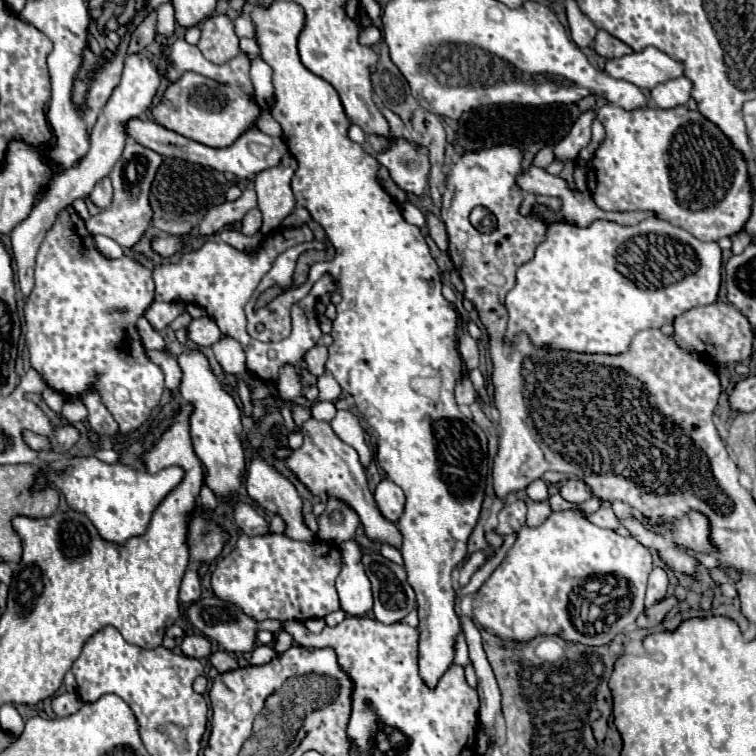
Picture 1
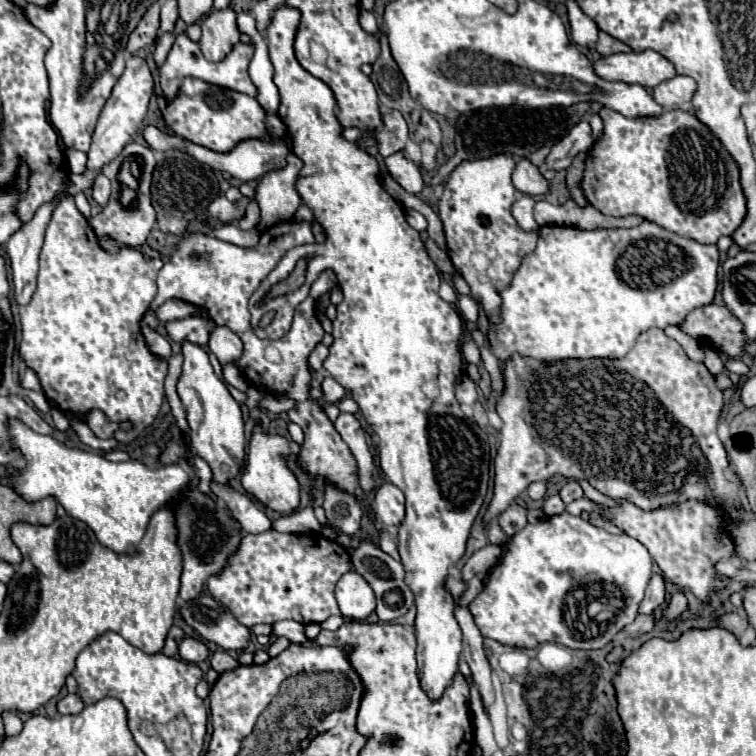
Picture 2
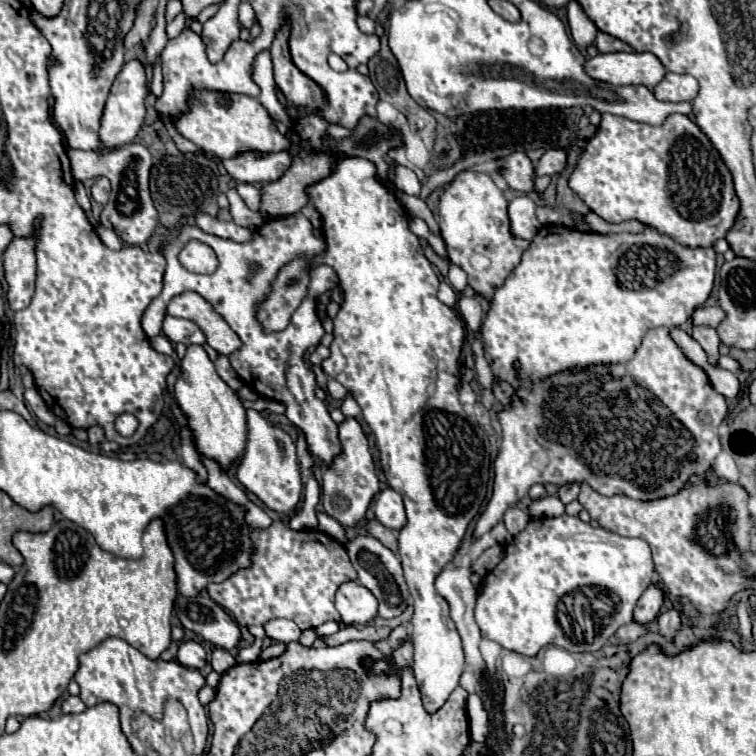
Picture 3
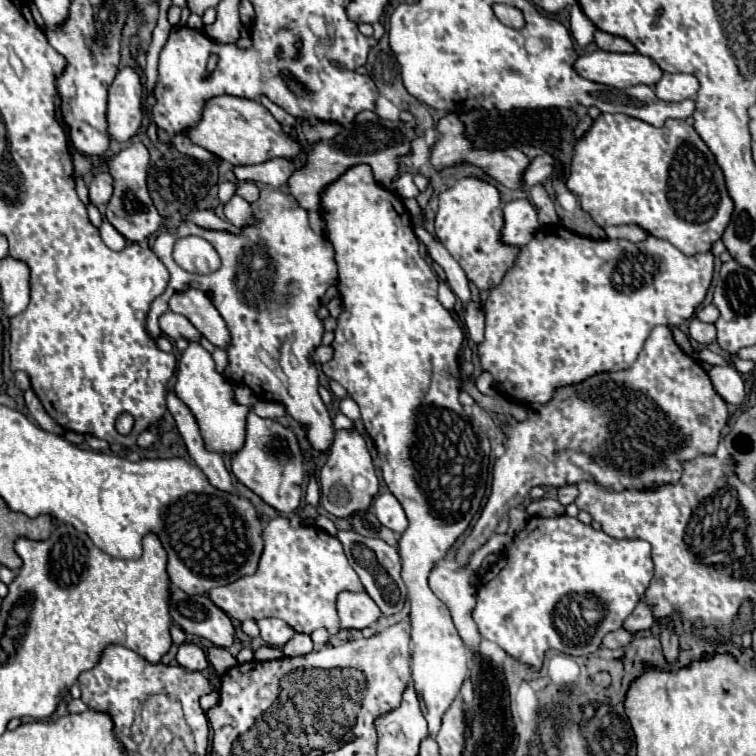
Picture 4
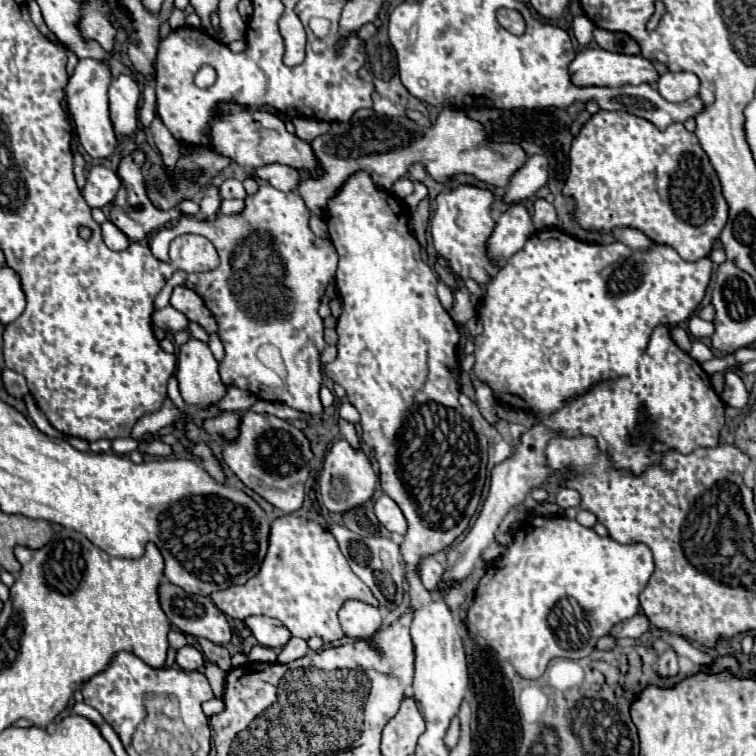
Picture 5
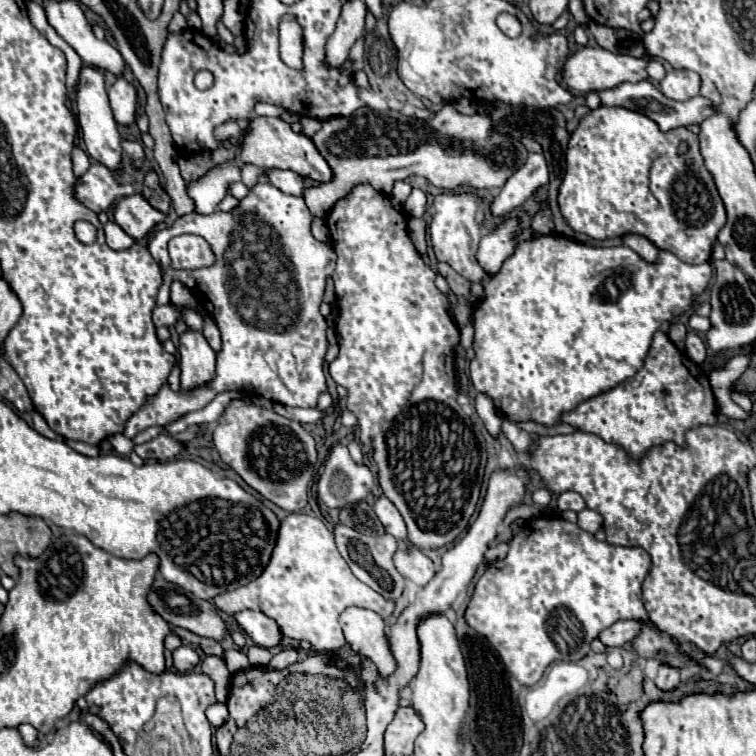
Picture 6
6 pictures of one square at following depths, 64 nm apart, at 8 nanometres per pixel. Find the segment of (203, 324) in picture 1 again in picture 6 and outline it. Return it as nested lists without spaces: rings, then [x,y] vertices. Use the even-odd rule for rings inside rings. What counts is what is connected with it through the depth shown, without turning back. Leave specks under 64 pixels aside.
[[[172,304],[166,306],[156,306],[152,310],[152,320],[156,326],[174,326],[178,320],[178,312],[174,310]]]

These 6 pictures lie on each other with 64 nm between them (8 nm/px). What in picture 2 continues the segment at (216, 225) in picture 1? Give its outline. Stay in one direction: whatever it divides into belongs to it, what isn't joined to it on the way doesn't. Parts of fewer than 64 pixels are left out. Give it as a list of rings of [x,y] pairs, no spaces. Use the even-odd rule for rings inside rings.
[[[218,196],[210,204],[210,214],[220,222],[232,222],[232,220],[238,220],[244,214],[244,208],[238,206],[238,204],[232,204],[230,200],[226,200],[226,196]]]

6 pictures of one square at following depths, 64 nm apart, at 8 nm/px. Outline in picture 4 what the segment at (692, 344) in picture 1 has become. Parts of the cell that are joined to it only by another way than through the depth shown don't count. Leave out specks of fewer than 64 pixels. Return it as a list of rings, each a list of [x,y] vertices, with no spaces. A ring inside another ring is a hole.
[[[714,304],[704,306],[704,308],[700,308],[700,310],[696,312],[696,318],[702,320],[702,322],[716,322],[716,318],[718,318],[718,308],[716,308]]]

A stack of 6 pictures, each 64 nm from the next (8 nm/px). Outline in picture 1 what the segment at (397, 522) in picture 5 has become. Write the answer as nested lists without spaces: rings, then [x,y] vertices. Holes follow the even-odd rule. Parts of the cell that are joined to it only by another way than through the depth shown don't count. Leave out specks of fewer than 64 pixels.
[[[382,480],[376,486],[374,502],[376,502],[380,514],[386,520],[390,520],[392,524],[396,524],[398,518],[402,516],[402,512],[404,512],[404,492],[402,492],[400,486],[396,486],[390,480]]]

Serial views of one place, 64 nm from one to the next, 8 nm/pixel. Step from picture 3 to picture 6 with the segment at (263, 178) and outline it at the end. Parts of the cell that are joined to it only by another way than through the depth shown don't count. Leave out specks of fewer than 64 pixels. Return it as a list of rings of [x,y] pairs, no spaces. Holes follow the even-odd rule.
[[[268,170],[266,174],[268,174],[270,182],[272,182],[278,190],[282,190],[282,192],[286,192],[286,194],[292,194],[292,196],[302,196],[302,194],[304,194],[306,182],[304,182],[302,176],[290,172],[290,170]]]

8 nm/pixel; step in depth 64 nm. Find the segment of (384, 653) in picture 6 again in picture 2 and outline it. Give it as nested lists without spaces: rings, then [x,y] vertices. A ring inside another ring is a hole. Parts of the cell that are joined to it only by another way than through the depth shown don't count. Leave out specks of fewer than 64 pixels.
[[[354,570],[340,578],[336,586],[336,600],[338,600],[340,614],[356,622],[366,620],[376,608],[374,592],[370,590],[368,582]]]

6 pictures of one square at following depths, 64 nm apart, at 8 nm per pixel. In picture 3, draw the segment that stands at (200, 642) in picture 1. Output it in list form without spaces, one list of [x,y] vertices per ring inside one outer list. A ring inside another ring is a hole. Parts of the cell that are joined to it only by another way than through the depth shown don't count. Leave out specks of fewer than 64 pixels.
[[[194,640],[182,642],[180,648],[178,648],[178,662],[186,668],[200,670],[200,668],[206,666],[206,650]]]

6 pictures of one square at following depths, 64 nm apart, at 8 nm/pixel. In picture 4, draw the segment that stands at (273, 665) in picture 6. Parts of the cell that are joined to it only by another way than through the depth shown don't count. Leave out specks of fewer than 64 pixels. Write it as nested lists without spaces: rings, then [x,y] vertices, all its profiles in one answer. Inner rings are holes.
[[[294,634],[286,646],[282,648],[284,658],[292,658],[292,656],[304,656],[308,652],[312,652],[312,640],[308,634]]]

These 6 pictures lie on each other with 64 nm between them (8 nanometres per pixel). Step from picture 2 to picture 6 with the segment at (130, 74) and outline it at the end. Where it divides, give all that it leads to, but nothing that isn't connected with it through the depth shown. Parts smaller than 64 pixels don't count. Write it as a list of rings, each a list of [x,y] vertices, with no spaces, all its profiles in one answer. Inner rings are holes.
[[[118,78],[108,90],[108,102],[118,124],[130,126],[136,116],[136,90],[126,78]]]

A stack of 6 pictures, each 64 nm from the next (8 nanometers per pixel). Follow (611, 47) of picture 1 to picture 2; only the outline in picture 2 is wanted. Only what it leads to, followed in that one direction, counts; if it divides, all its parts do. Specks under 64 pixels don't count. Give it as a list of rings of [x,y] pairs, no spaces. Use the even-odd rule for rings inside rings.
[[[600,32],[598,36],[598,42],[596,42],[596,50],[606,56],[606,54],[616,54],[616,52],[630,52],[630,46],[626,46],[624,42],[612,38],[610,34],[606,32]]]

